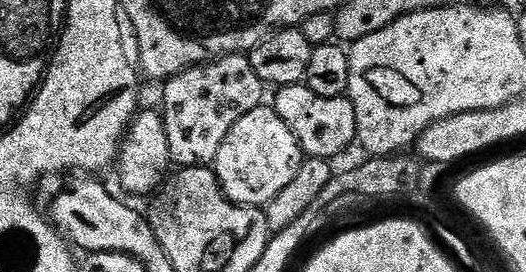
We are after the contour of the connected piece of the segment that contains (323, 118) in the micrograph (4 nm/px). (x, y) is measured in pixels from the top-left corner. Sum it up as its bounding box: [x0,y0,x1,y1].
[273,84,357,159]

